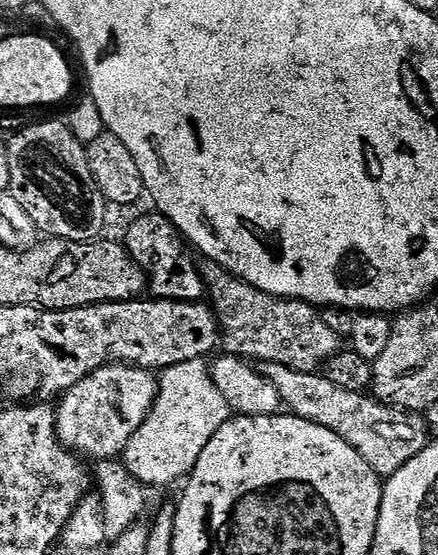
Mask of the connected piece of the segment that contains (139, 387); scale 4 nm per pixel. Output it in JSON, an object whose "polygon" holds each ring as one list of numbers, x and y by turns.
{"polygon":[[113,364,95,370,59,399,56,411,56,434,77,455,89,454,93,460,115,459,123,455,127,442,146,421,155,404,158,378,141,366]]}

